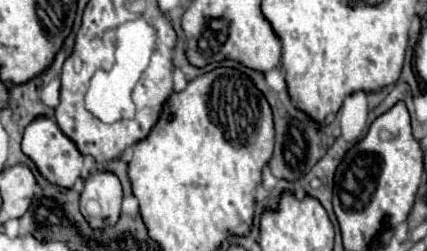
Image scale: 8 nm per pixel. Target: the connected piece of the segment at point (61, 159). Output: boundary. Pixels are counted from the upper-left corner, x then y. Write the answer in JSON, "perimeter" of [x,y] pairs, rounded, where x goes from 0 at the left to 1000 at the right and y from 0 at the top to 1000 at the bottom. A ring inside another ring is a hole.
{"perimeter":[[[91,466],[82,482],[68,490],[68,506],[59,514],[54,538],[54,610],[82,649],[87,681],[124,737],[148,745],[148,753],[166,753],[176,737],[176,721],[190,705],[190,673],[194,673],[194,618],[180,602],[180,586],[171,578],[171,562],[162,562],[143,514],[129,498],[129,482],[110,474],[110,466]]]}

